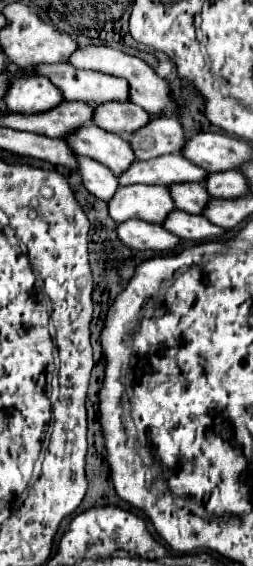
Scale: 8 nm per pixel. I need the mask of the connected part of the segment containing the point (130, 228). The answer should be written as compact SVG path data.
M141 220L123 222L123 224L119 224L117 232L119 232L121 242L133 250L167 252L167 250L175 250L181 242L181 238L171 234L163 226L141 222Z

